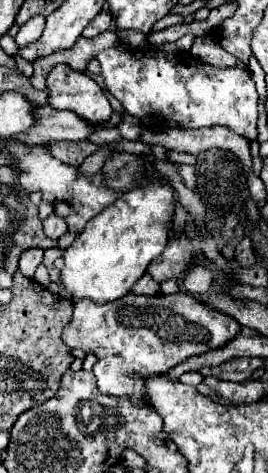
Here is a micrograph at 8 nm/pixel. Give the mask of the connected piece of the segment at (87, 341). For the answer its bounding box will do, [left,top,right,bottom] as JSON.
[62,292,242,404]

